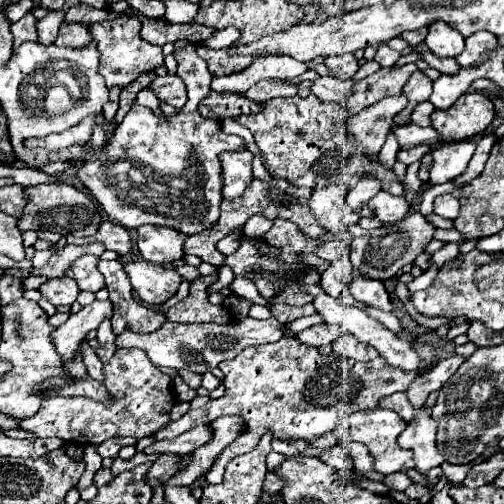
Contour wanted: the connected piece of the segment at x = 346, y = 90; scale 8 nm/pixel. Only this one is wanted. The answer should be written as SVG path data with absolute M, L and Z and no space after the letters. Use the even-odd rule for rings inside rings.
M325 75L325 77L317 77L311 83L311 93L321 101L341 101L347 95L351 95L353 85L355 85L353 81L341 81L333 75Z

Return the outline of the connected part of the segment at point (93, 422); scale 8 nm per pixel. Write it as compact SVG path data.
M117 349L109 363L103 365L103 385L113 397L113 405L107 407L87 397L51 397L45 399L33 417L21 419L19 429L29 431L35 437L59 437L65 443L99 445L111 437L147 437L157 433L165 423L169 423L169 413L175 405L173 381L169 375L159 371L141 349Z

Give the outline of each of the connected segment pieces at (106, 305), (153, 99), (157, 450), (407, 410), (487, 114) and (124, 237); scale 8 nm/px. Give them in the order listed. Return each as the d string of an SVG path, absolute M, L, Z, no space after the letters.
M109 299L93 301L91 305L85 305L79 313L71 313L69 319L51 333L53 345L65 363L73 361L75 351L79 349L85 335L91 329L97 329L111 309L113 309L113 303Z
M144 88L142 89L136 98L135 101L137 104L148 107L152 110L154 110L154 113L157 116L163 116L164 113L162 112L160 105L159 105L159 100L157 97L154 95L154 93L149 89L149 88Z
M199 425L199 427L179 435L175 439L153 443L151 447L145 449L145 453L155 453L155 455L181 453L181 455L187 455L187 453L193 453L195 449L199 449L201 445L205 445L211 437L213 437L213 429L209 425Z
M393 393L393 395L389 395L389 397L383 397L383 399L379 401L379 407L395 411L395 413L401 415L405 421L411 421L411 419L413 419L413 411L415 411L415 409L409 405L405 393Z
M465 93L447 111L431 115L433 127L443 141L457 143L483 133L495 119L495 107L483 93Z
M102 221L97 235L93 235L91 239L89 237L87 239L67 237L67 241L69 243L77 243L77 245L79 243L89 243L89 241L101 241L101 243L105 243L107 249L117 251L119 257L123 257L123 255L127 255L131 251L131 237L129 237L129 233L123 227L119 227L119 225L115 225L111 221Z

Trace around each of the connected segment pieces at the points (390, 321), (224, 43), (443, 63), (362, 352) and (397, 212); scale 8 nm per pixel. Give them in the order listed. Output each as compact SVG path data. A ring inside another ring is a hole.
M365 307L365 311L367 311L367 315L377 319L379 323L383 323L387 329L391 329L393 333L401 333L401 325L399 325L399 319L395 317L395 313L385 313L375 307Z
M225 27L225 29L215 31L211 37L207 37L201 45L209 47L209 49L225 49L225 47L231 47L237 41L237 37L241 37L241 31L239 29Z
M425 43L415 45L415 47L413 47L413 51L415 51L415 53L419 53L419 55L421 55L421 59L423 59L429 67L433 67L433 69L437 69L437 71L441 71L441 73L449 73L449 75L453 75L453 73L457 73L457 71L459 71L459 65L457 65L457 61L455 61L455 59L443 59L443 57L433 55L433 53L427 49L427 45L425 45Z
M343 331L341 337L333 343L333 347L335 347L335 353L337 353L339 357L351 357L351 359L363 361L363 363L373 361L375 357L379 357L377 349L373 349L371 345L361 345L351 333L345 333L345 331Z
M379 191L373 199L369 199L369 207L375 213L375 217L381 219L383 225L393 225L401 221L411 209L405 197L397 197L385 191Z

